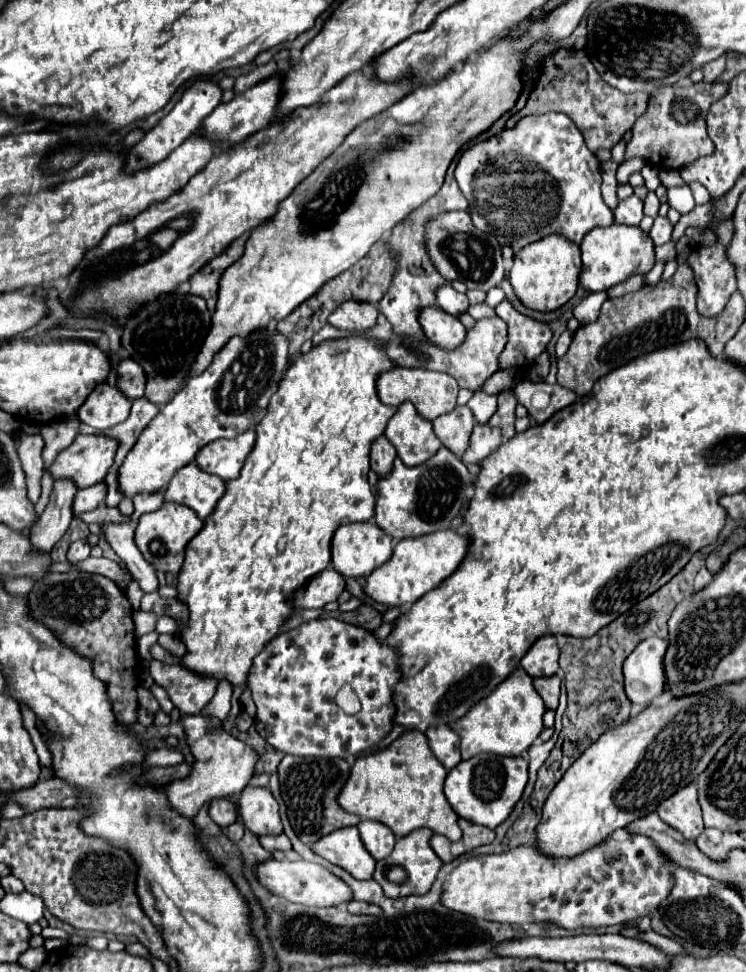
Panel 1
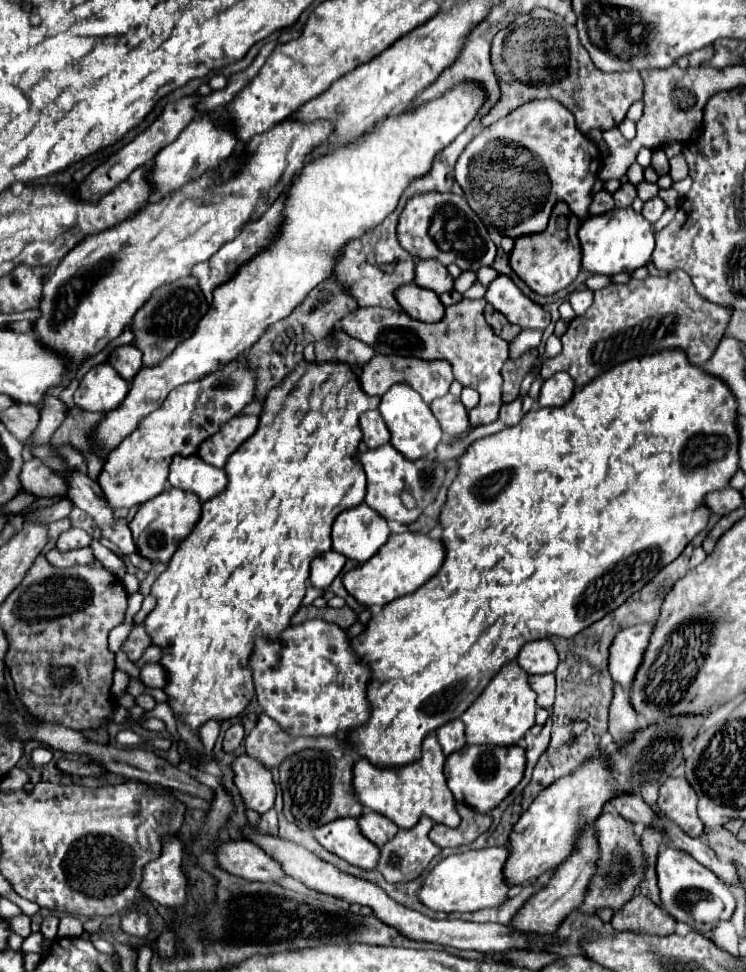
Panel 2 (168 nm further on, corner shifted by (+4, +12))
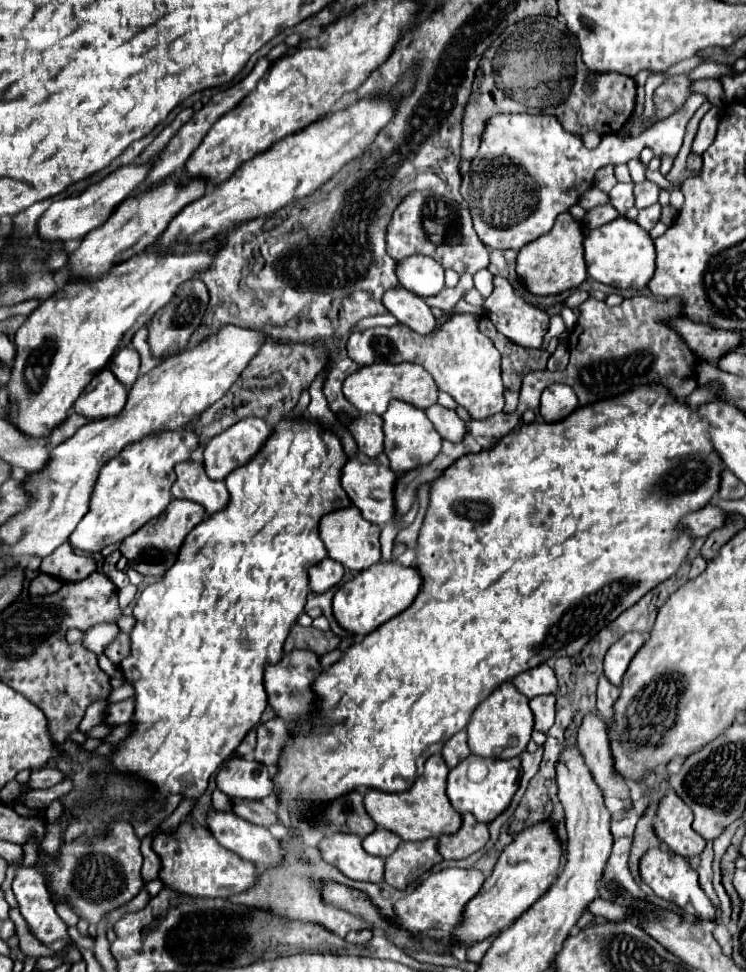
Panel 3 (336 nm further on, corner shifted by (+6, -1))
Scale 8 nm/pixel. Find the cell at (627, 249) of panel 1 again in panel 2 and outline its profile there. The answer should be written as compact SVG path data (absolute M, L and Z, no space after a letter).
M632 207L612 209L610 213L588 217L582 223L578 237L582 243L582 267L600 275L632 273L634 269L648 265L654 251L652 225Z

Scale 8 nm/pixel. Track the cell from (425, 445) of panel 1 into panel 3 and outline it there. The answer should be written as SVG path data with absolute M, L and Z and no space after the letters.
M394 400L394 402L390 402L382 420L384 420L384 452L390 460L390 468L396 474L404 474L418 466L430 464L438 456L442 438L434 430L434 426L428 420L428 416L424 414L424 410L418 410L416 406L410 406L408 402Z

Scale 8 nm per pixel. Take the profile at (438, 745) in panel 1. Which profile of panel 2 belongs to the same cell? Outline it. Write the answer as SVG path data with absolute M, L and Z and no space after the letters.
M456 719L456 721L450 721L450 723L442 725L442 727L436 731L438 743L442 745L442 751L444 751L446 755L450 755L450 753L454 753L454 751L458 751L458 749L462 749L462 747L466 745L464 729L466 729L464 723L462 723L460 719Z

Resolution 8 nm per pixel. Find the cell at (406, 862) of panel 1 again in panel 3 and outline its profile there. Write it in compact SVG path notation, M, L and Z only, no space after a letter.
M426 838L420 842L400 842L394 854L386 858L384 882L396 890L406 890L410 882L424 876L434 864L442 862L436 850L438 838Z

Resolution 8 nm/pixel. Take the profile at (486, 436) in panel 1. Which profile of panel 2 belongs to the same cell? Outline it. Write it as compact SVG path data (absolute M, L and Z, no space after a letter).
M462 299L456 305L446 307L444 317L438 323L422 323L412 319L406 311L394 311L384 307L362 307L340 321L342 331L350 337L370 345L376 353L384 355L410 355L420 359L444 359L452 365L456 381L464 387L472 387L480 393L480 403L470 415L472 425L486 425L498 419L502 407L502 365L508 361L508 343L494 335L494 329L484 319L484 299Z

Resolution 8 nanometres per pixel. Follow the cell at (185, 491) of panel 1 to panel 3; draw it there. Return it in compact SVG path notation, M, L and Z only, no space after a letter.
M180 462L174 468L176 482L172 486L174 498L192 500L204 506L206 514L214 514L226 508L230 494L224 482L214 482L206 476L202 462Z

